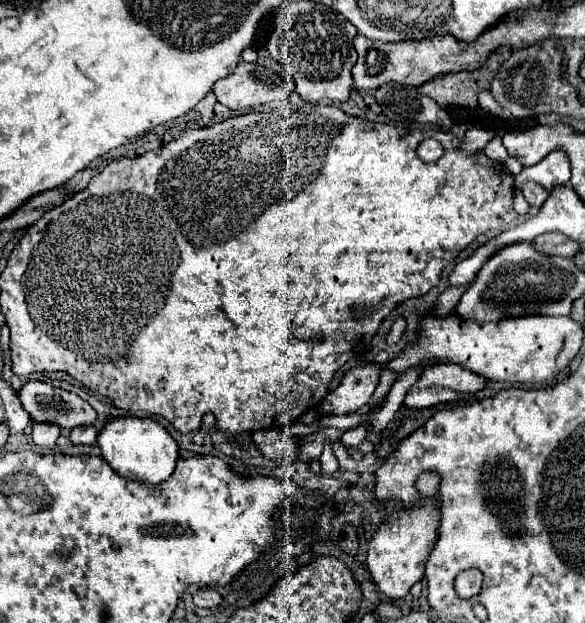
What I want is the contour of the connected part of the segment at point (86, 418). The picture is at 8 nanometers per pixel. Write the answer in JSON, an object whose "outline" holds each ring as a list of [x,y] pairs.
{"outline":[[[47,382],[23,384],[17,390],[17,398],[33,422],[47,422],[63,430],[73,430],[79,426],[91,426],[97,420],[97,412],[87,400]]]}

